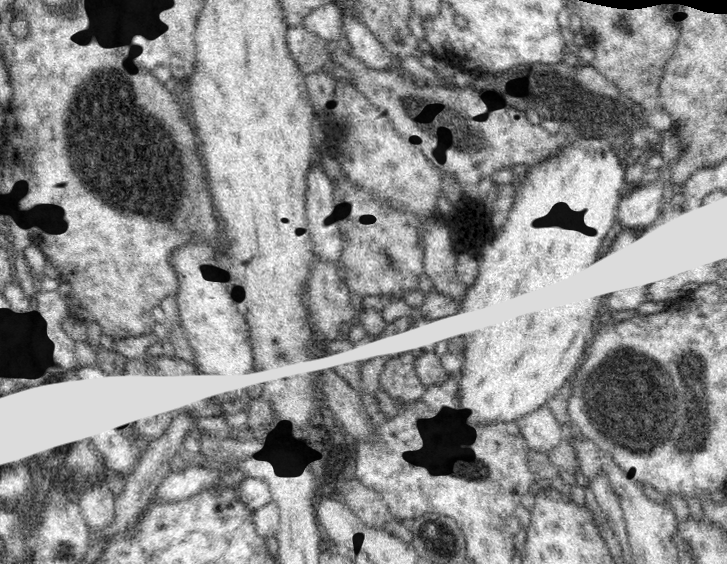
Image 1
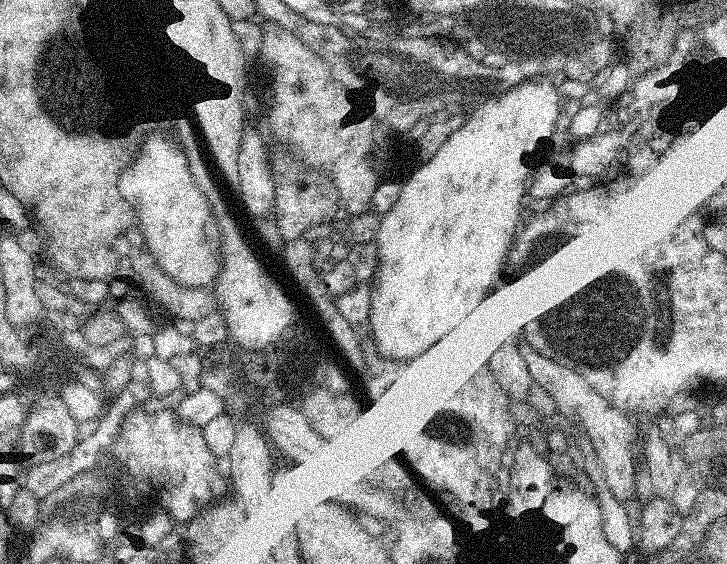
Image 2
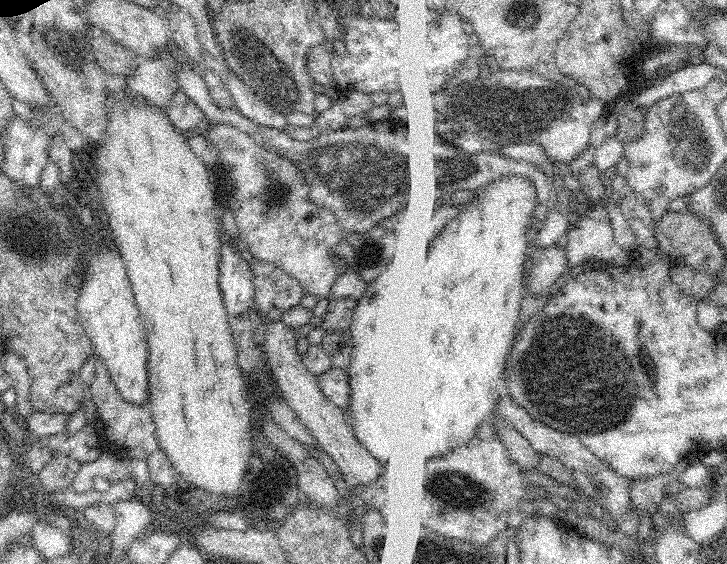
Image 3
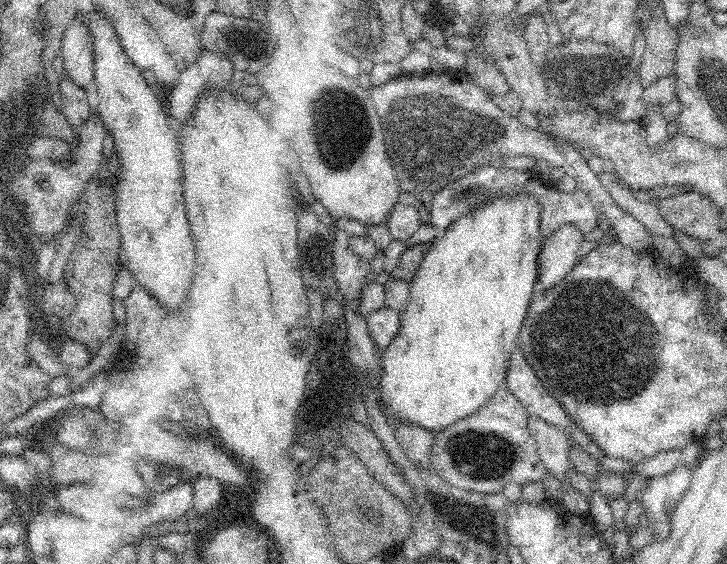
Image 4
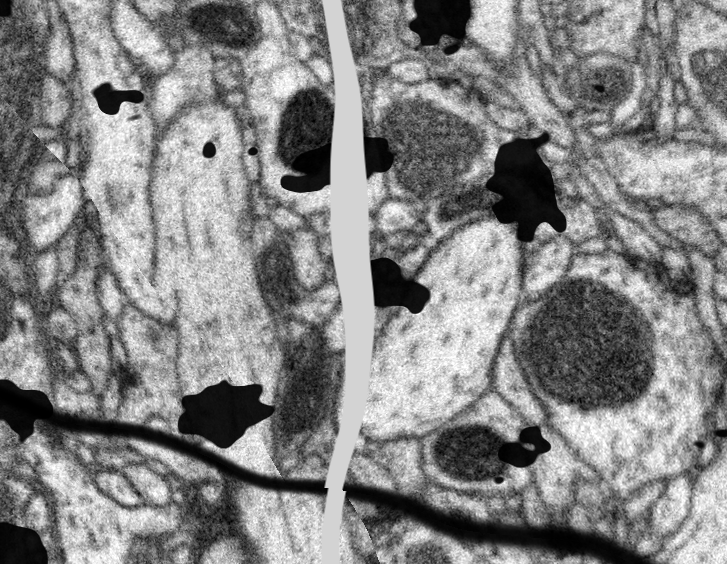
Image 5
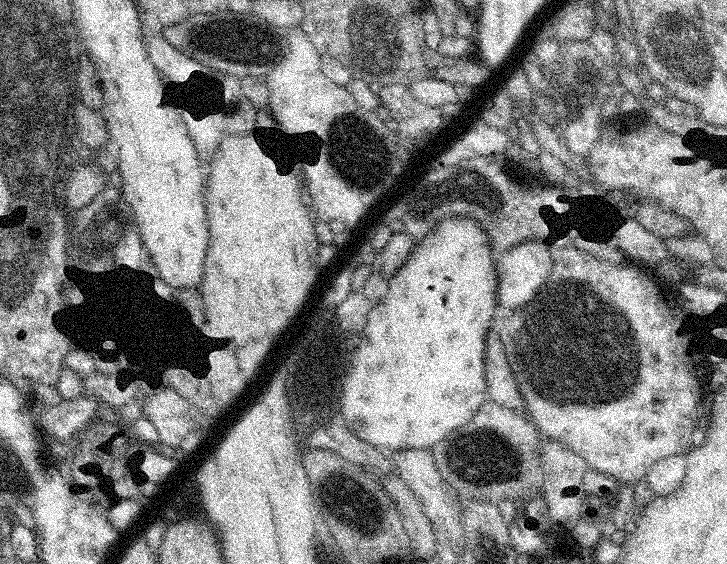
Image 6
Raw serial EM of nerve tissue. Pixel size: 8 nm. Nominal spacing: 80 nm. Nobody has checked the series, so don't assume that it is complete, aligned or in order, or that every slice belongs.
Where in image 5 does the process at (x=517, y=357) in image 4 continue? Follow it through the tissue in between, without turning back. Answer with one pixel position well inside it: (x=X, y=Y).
(x=508, y=380)

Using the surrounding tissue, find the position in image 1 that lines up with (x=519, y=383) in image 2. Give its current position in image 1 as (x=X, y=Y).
(x=552, y=451)

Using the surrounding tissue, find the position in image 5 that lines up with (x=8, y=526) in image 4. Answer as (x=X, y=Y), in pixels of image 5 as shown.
(x=38, y=504)

